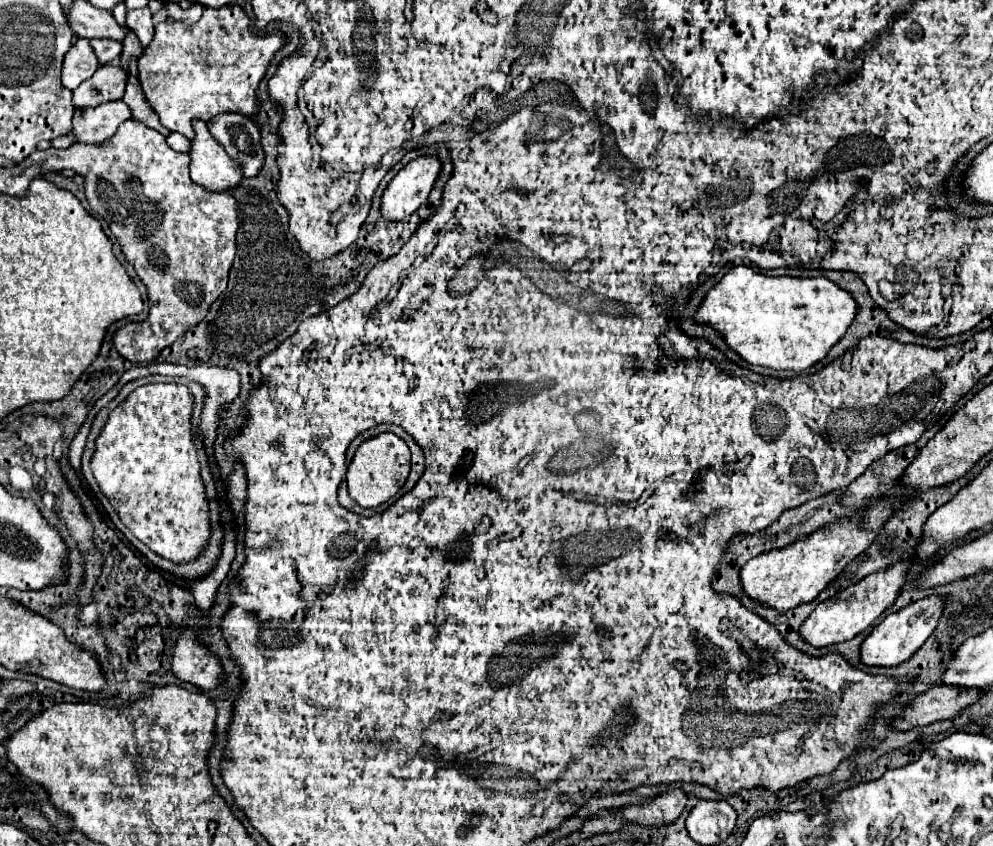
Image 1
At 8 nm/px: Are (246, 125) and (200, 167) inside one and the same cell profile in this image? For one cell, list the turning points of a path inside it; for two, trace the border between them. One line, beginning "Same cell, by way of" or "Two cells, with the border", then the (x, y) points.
Two cells, with the border (207, 124), (211, 134), (223, 146), (224, 151), (236, 163), (240, 164), (244, 177)

